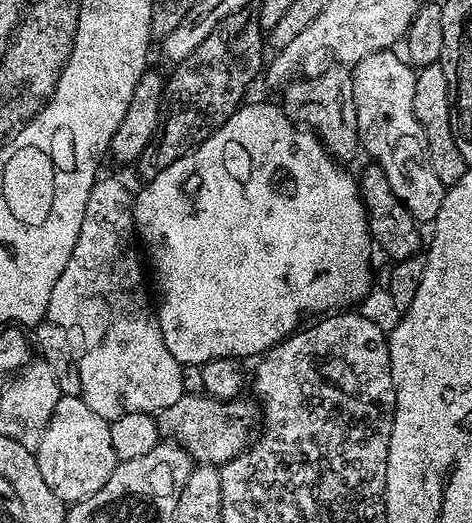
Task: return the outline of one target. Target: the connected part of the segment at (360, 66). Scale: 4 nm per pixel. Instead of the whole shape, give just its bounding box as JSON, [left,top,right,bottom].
[351,50,447,222]

